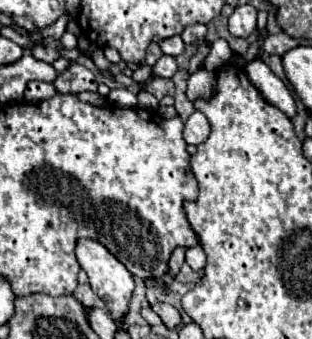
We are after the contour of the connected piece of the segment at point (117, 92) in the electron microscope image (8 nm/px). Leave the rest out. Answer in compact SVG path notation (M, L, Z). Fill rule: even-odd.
M116 87L110 91L110 95L106 97L106 101L110 105L118 105L118 107L136 107L138 99L134 93L130 93L126 87Z

